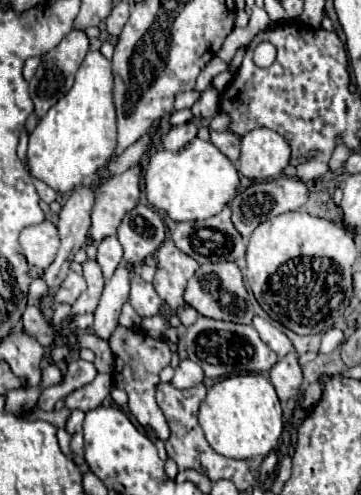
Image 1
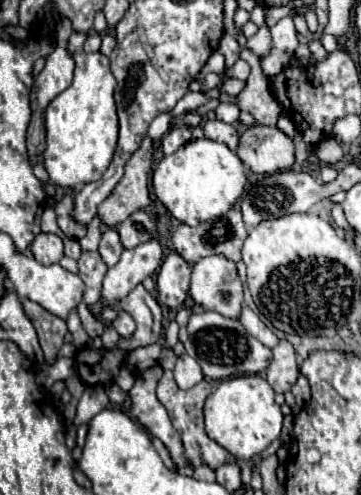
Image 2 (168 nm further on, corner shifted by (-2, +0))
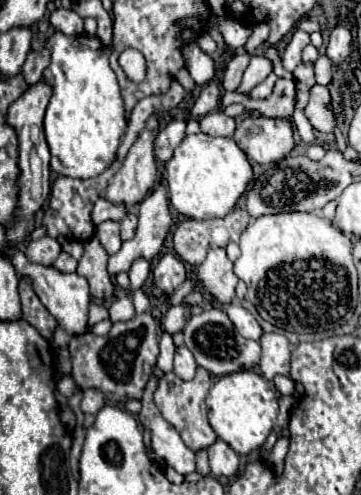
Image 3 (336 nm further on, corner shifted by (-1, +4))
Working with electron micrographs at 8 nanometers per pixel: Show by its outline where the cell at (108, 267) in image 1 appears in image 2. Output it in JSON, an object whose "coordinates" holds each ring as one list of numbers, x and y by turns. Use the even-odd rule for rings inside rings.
{"coordinates":[[109,228,103,232,101,236,101,244,99,244,99,254,103,258,103,262,111,268,119,262,119,256,123,252,123,244,119,240,119,234,115,228]]}

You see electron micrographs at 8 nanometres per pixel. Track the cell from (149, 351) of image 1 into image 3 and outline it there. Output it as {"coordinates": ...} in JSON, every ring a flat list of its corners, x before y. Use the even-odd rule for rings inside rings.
{"coordinates":[[152,376,142,396,142,412,138,414,138,420,152,432,152,450,178,474,192,474,196,468,196,454,182,442,180,434,176,434,176,428,162,418,160,410,156,410,152,400,156,386,158,378]]}

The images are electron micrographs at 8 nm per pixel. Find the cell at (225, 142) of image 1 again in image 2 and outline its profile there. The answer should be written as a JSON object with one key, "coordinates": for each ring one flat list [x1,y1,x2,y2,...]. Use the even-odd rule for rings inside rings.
{"coordinates":[[207,120,205,126,205,136,209,140,215,140,215,142,223,142,229,146,231,152,237,152,237,144,239,144,239,134,237,130,231,126,231,124,225,124,225,122,219,122,219,120]]}

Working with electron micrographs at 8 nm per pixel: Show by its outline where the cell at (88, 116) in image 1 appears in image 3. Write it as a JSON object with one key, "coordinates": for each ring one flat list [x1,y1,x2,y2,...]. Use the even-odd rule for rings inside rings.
{"coordinates":[[54,32,46,38,46,46,50,48,50,64,42,72,42,80,52,88,52,96,44,116,44,136,50,146,50,168,56,174,70,178,94,178,102,174,116,156,120,146,120,138,126,132,126,110,124,100,120,96,120,86,116,82,116,74,108,64,110,50,96,36,66,36,62,32]]}

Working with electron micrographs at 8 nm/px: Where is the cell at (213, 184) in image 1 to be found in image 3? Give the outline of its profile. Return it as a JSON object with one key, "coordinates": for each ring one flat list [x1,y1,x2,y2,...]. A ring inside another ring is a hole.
{"coordinates":[[202,132,186,136,174,150,172,160,166,164,170,204,180,214,194,220,224,218,236,206,250,180,252,166,236,142,232,138,214,138]]}

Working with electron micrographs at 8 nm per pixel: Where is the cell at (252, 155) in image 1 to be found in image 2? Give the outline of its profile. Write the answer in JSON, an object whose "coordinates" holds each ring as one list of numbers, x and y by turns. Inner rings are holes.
{"coordinates":[[253,126,241,134,237,156,255,174,275,174,293,166,293,140,271,126]]}

